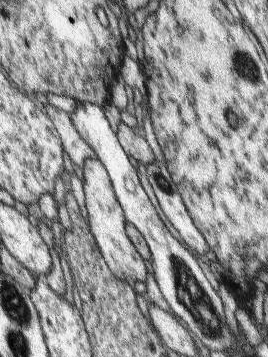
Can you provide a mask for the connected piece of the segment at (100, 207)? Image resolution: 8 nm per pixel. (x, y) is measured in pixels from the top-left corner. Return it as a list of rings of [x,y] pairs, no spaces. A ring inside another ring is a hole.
[[[96,157],[93,159],[87,158],[83,162],[83,193],[88,228],[90,228],[94,242],[96,242],[96,246],[108,270],[114,277],[124,281],[126,278],[130,278],[130,280],[134,278],[134,283],[142,282],[144,274],[146,274],[144,262],[142,262],[142,257],[136,252],[136,249],[128,240],[128,236],[126,236],[124,230],[126,222],[120,204],[115,198],[104,166],[98,162]]]

